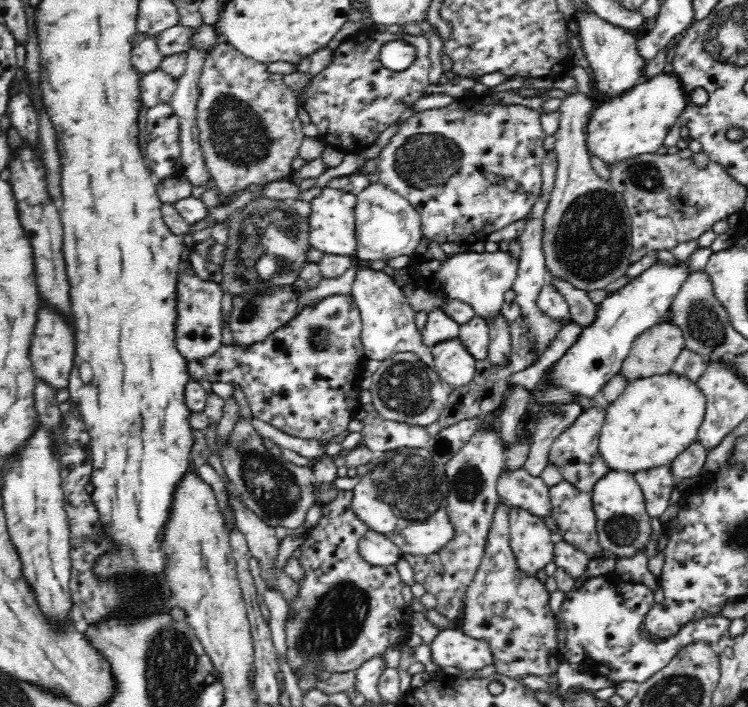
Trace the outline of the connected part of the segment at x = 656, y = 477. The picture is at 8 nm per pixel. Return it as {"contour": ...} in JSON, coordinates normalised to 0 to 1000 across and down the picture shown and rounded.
{"contour":[[[893,658],[850,668],[848,676],[861,697],[864,721],[870,731],[881,731],[890,721],[897,696],[904,689]]]}

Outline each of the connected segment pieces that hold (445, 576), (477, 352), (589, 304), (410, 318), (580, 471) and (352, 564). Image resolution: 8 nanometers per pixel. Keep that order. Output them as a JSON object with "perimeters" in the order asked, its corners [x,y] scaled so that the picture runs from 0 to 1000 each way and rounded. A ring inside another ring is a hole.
{"perimeters":[[[[658,601],[639,608],[628,622],[608,642],[595,659],[595,672],[599,683],[599,699],[596,711],[596,727],[606,747],[606,757],[600,765],[586,781],[578,784],[548,784],[539,782],[537,792],[548,798],[553,808],[553,818],[559,826],[564,826],[570,837],[579,842],[584,849],[583,863],[595,871],[599,880],[606,880],[611,871],[622,863],[622,844],[627,830],[643,801],[648,786],[651,758],[659,737],[663,714],[668,704],[664,697],[664,676],[670,665],[675,662],[676,634],[671,622],[660,610]]],[[[634,447],[628,455],[618,458],[611,479],[636,509],[651,508],[654,501],[654,464],[647,450]]],[[[746,389],[733,392],[735,400],[758,424],[765,455],[778,463],[789,458],[795,448],[797,431],[786,421],[785,413],[767,407],[767,403],[762,402],[754,392],[746,392]]],[[[480,376],[469,405],[469,423],[480,441],[483,454],[483,482],[487,504],[491,508],[513,509],[529,498],[553,498],[580,521],[578,498],[564,481],[564,472],[556,458],[556,440],[551,437],[539,414],[537,405],[513,383],[501,383],[495,378]]],[[[807,574],[783,577],[765,603],[761,603],[754,612],[747,614],[738,624],[733,635],[734,656],[746,662],[753,679],[766,685],[775,696],[791,697],[797,682],[816,668],[799,636],[803,605],[807,598]]],[[[453,693],[443,709],[428,716],[430,721],[430,733],[425,736],[425,741],[418,747],[413,747],[409,752],[409,761],[406,767],[404,765],[400,771],[401,786],[398,786],[398,795],[406,806],[406,818],[398,820],[398,827],[401,827],[401,835],[398,835],[398,843],[388,846],[384,851],[385,868],[382,880],[380,880],[380,890],[382,891],[382,928],[384,939],[389,943],[390,950],[397,956],[397,959],[406,959],[406,956],[418,956],[422,965],[428,965],[432,958],[437,953],[444,953],[445,950],[463,950],[475,949],[477,945],[484,942],[491,934],[500,929],[509,928],[509,925],[527,914],[527,911],[537,911],[543,905],[551,904],[549,894],[516,894],[516,885],[524,883],[524,877],[529,877],[529,860],[537,860],[537,853],[543,853],[537,843],[537,822],[532,803],[527,798],[516,801],[515,803],[500,801],[487,793],[480,782],[480,762],[485,760],[492,751],[491,745],[484,736],[476,730],[476,726],[469,717],[469,707],[472,703],[471,693]]]]}

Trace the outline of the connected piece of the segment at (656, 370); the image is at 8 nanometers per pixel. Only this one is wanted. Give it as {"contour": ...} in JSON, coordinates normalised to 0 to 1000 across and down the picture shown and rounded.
{"contour":[[[897,455],[869,464],[848,481],[841,504],[832,513],[828,529],[838,540],[897,526],[901,511],[914,491],[912,468]]]}

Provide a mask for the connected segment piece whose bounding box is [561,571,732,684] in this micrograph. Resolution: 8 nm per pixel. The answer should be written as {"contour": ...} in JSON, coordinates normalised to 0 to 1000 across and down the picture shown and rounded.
{"contour":[[[824,808],[810,810],[807,815],[789,818],[777,832],[757,839],[750,857],[750,876],[757,885],[757,912],[753,925],[765,938],[781,942],[791,953],[809,956],[822,967],[848,965],[858,966],[866,962],[876,950],[888,945],[920,911],[930,907],[930,894],[939,894],[939,907],[949,914],[957,912],[965,902],[975,900],[976,874],[957,871],[920,880],[896,908],[874,908],[861,902],[856,894],[860,891],[862,874],[877,854],[874,837],[858,825],[842,825],[829,819]]]}

